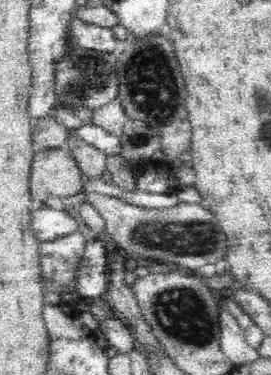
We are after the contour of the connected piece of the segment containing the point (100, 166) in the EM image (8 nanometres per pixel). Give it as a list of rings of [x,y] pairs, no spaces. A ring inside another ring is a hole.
[[[76,129],[67,131],[65,147],[71,151],[72,157],[77,161],[78,167],[81,169],[85,179],[100,179],[107,169],[108,155],[89,145],[84,139],[80,139],[76,132]]]

